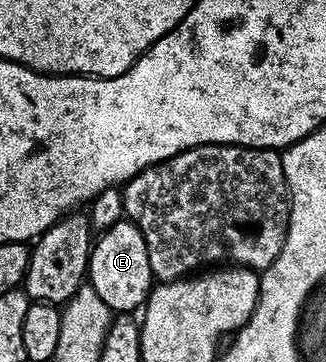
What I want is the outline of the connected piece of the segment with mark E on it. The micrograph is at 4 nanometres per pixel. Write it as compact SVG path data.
M125 218L110 226L110 230L99 233L95 237L92 251L88 253L86 280L113 313L132 314L135 313L135 308L136 311L143 309L148 294L154 287L154 277L142 230L138 230L136 224Z

